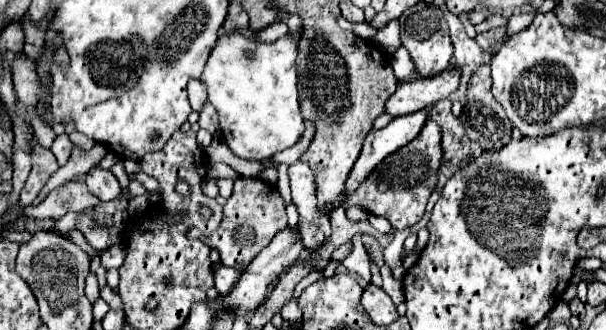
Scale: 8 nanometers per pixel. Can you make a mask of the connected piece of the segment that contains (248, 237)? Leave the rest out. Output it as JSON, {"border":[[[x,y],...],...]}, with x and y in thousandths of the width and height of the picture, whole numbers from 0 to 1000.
{"border":[[[388,542],[384,585],[368,627],[365,688],[351,700],[351,712],[338,718],[338,736],[345,736],[348,755],[361,761],[368,803],[404,815],[470,682],[470,615],[454,567],[431,542]]]}

